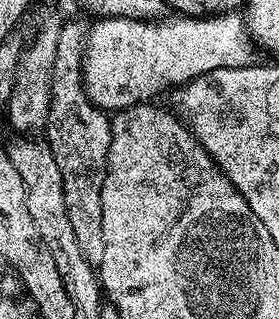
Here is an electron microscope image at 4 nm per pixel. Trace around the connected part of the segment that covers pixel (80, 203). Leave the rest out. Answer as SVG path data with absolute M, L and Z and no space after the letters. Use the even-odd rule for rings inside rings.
M67 20L58 36L44 140L50 146L64 179L64 203L68 223L72 223L72 232L76 234L76 243L80 243L84 259L98 267L104 259L104 215L100 211L100 191L110 150L110 117L107 110L97 109L92 104L82 85L82 50L87 32L85 24L82 26L78 21Z

